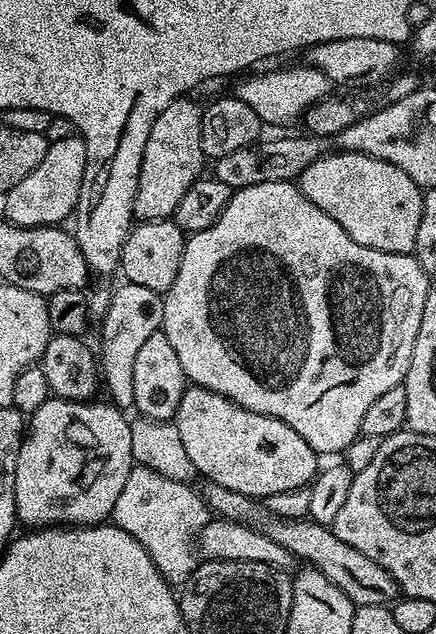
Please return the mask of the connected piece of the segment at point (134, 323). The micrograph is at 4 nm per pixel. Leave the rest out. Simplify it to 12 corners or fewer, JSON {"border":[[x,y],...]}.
{"border":[[123,282],[101,316],[107,383],[134,404],[141,346],[161,330],[164,297]]}

